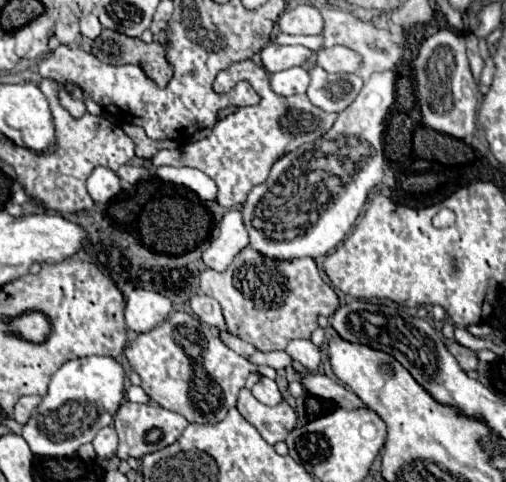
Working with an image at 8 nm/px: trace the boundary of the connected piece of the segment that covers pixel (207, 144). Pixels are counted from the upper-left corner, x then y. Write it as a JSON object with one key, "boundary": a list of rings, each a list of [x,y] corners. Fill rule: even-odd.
{"boundary":[[[251,60],[235,62],[221,74],[217,74],[215,90],[231,90],[239,80],[247,80],[253,90],[261,96],[261,102],[257,106],[239,108],[237,112],[229,114],[227,118],[219,120],[211,132],[211,136],[191,142],[175,148],[175,150],[161,150],[155,154],[155,166],[189,166],[205,172],[215,184],[217,184],[217,196],[215,202],[233,208],[237,204],[243,204],[249,190],[257,184],[263,184],[269,176],[271,166],[285,156],[291,150],[297,150],[305,142],[315,142],[321,138],[335,122],[337,114],[329,114],[323,110],[317,110],[307,94],[301,96],[277,96],[273,90],[269,90],[269,76],[267,72],[253,64]]]}

